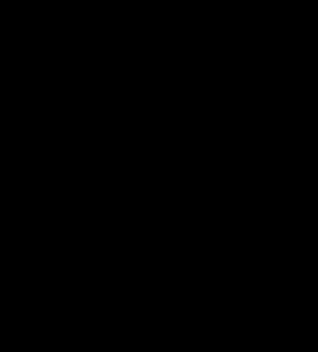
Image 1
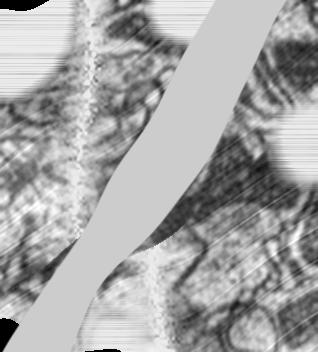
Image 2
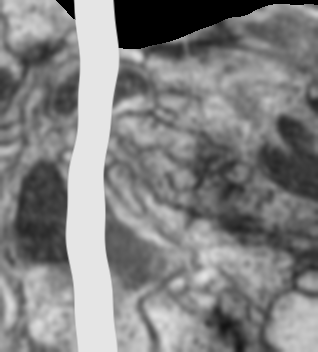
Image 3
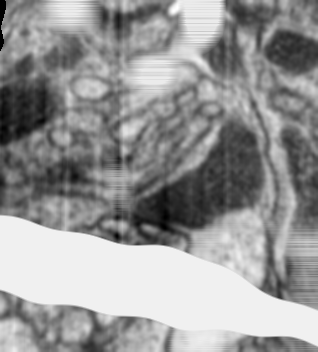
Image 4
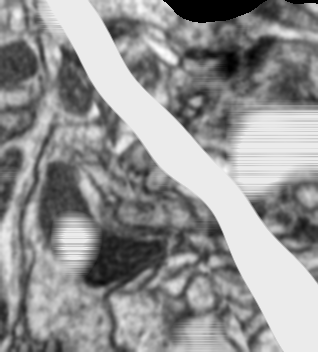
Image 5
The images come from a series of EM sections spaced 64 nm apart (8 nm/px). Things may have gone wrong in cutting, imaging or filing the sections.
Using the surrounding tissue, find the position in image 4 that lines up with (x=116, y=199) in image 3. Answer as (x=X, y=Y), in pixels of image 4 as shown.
(x=200, y=146)

